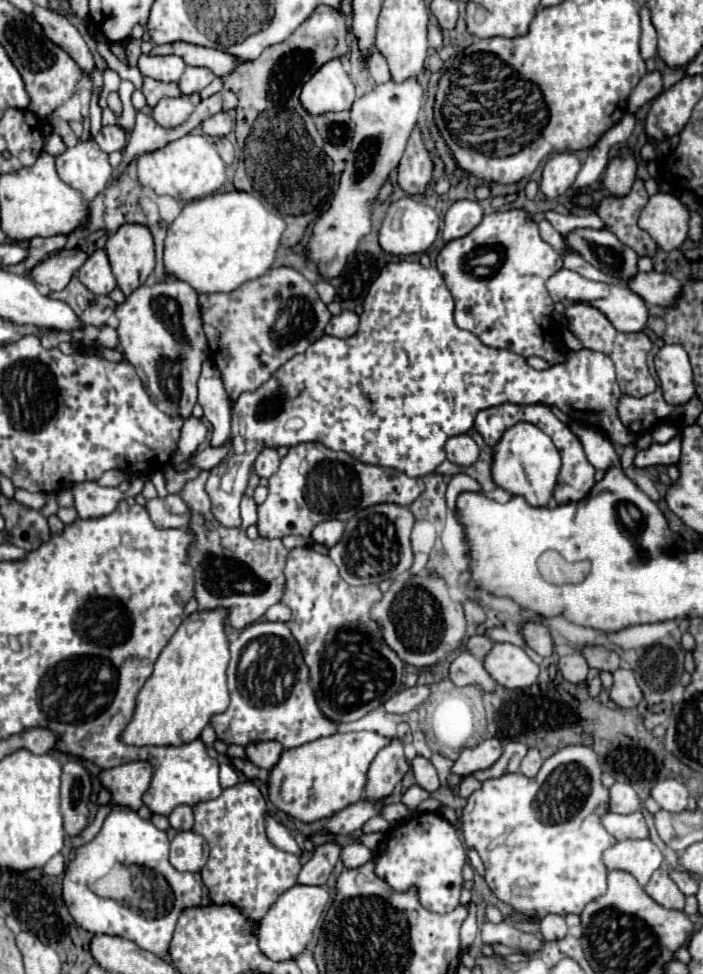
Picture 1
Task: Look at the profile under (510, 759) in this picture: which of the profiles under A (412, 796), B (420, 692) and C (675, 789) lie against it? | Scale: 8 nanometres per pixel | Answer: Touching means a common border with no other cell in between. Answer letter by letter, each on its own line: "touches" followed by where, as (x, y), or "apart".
A: apart
B: apart
C: apart

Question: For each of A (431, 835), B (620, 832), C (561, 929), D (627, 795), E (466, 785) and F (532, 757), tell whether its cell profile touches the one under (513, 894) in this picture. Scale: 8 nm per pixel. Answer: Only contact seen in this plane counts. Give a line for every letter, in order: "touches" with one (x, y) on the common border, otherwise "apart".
A: touches (460, 836)
B: touches (605, 828)
C: touches (554, 913)
D: touches (608, 799)
E: touches (474, 791)
F: touches (535, 774)

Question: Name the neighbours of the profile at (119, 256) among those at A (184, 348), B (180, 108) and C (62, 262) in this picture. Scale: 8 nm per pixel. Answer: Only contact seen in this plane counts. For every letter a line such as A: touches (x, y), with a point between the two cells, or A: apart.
A: touches (136, 289)
B: apart
C: apart

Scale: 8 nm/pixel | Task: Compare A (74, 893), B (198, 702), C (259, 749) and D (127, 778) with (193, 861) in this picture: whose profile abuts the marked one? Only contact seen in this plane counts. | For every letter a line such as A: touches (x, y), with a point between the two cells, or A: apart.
A: touches (170, 863)
B: apart
C: apart
D: apart

